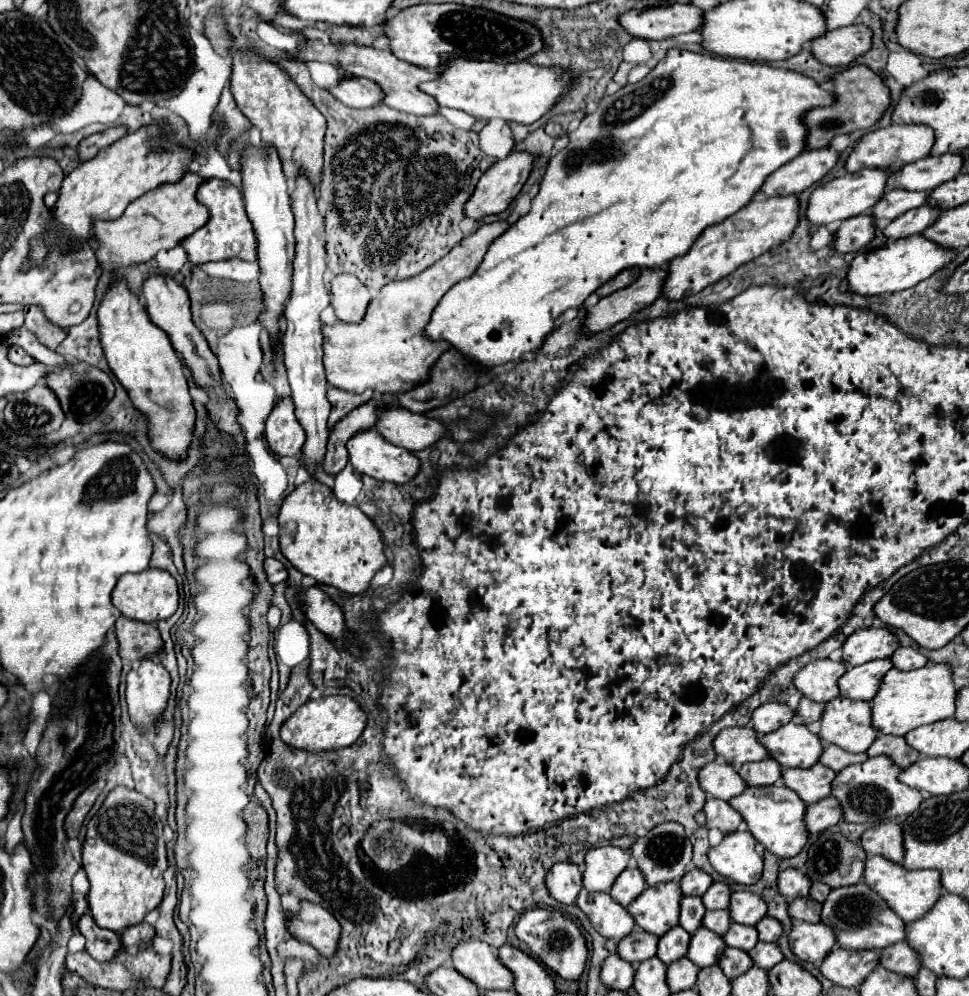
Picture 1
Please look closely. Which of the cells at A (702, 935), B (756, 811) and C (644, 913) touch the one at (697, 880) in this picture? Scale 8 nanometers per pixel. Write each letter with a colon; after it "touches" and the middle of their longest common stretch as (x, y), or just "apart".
A: apart
B: apart
C: touches (680, 888)

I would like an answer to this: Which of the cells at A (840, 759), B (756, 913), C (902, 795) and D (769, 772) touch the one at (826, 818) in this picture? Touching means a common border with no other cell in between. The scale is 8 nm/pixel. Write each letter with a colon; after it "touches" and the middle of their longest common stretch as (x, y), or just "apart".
A: apart
B: apart
C: touches (837, 804)
D: apart

